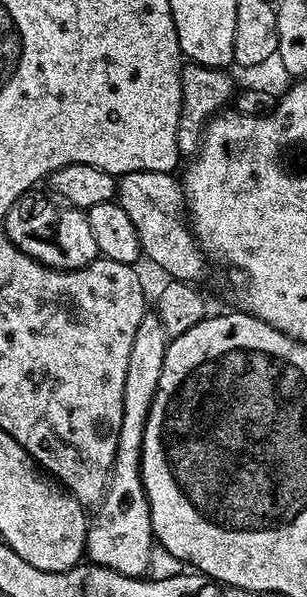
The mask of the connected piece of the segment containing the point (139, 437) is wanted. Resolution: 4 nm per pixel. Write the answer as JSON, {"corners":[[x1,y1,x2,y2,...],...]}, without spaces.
{"corners":[[148,310,136,326,132,351,128,353,128,375,124,378,124,418,120,422,120,434,116,446,116,458,110,471,110,482,101,504,86,529,85,555,89,563,116,570,125,576,145,577,149,559,156,545,150,507,142,485,142,443,148,410,152,410,152,398,156,398,156,386,160,382,160,370,164,370,164,354,171,342,164,330,157,311]]}

